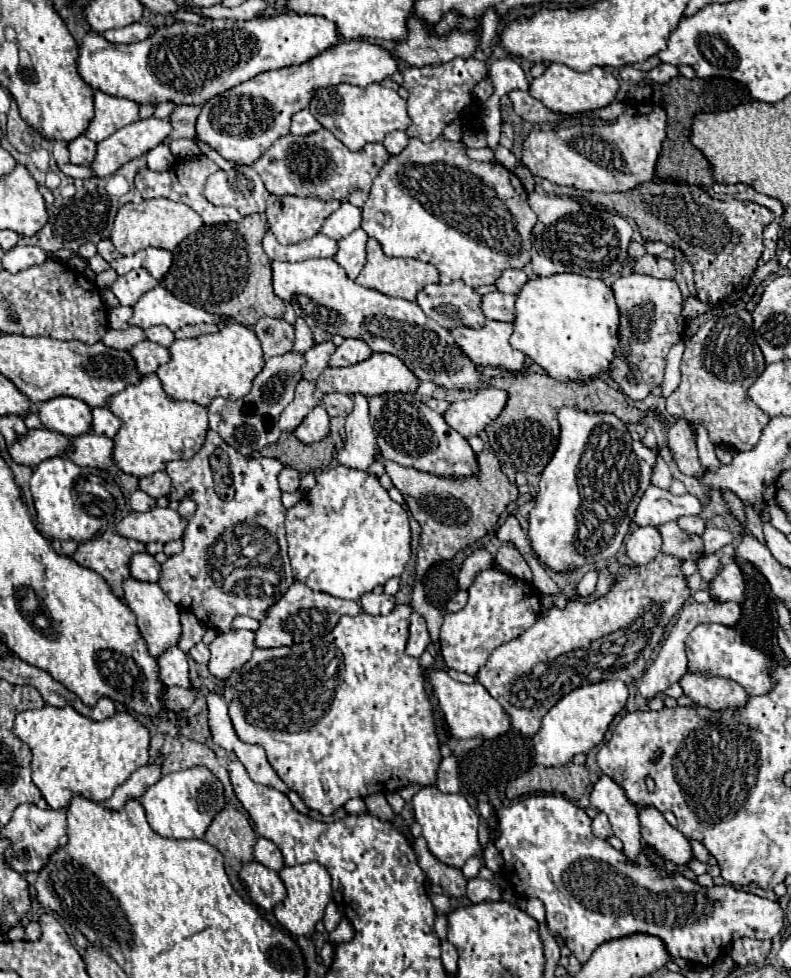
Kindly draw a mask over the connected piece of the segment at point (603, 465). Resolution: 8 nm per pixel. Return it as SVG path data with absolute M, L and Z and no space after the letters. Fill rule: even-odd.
M563 407L559 423L559 447L541 475L535 507L529 515L529 545L543 567L571 573L587 563L603 563L619 551L639 499L651 485L655 455L641 441L633 441L615 415L591 415ZM579 479L585 479L585 485Z

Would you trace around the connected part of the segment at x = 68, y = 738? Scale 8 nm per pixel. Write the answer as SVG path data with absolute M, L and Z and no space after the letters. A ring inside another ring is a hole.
M45 705L37 711L21 711L15 719L15 735L33 751L33 783L39 787L43 799L49 803L51 809L65 809L75 793L101 803L109 799L113 791L123 785L135 769L149 761L149 729L129 711L115 711L115 715L105 721L93 721L77 713L69 705Z

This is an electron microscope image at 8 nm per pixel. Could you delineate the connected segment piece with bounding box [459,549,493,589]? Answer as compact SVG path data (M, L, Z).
M477 549L477 551L473 551L473 553L463 561L463 567L461 567L461 571L459 571L459 587L461 587L461 589L469 589L471 583L475 581L475 577L477 577L481 571L489 569L489 567L493 567L493 557L489 555L489 551L487 551L487 549Z

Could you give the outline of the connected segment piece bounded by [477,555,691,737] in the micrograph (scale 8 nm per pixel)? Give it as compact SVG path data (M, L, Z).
M657 555L649 565L623 565L619 561L609 563L609 573L617 575L617 581L609 587L603 597L593 599L591 603L581 603L581 597L567 601L567 607L553 607L537 619L533 627L529 627L523 635L513 641L497 647L485 667L477 673L477 681L503 705L503 709L511 715L513 729L521 731L525 737L533 737L545 713L567 693L577 687L621 679L627 685L641 679L647 669L647 661L651 659L653 649L661 643L667 623L673 615L683 607L683 603L691 597L691 589L687 577L681 571L681 559L673 555Z

